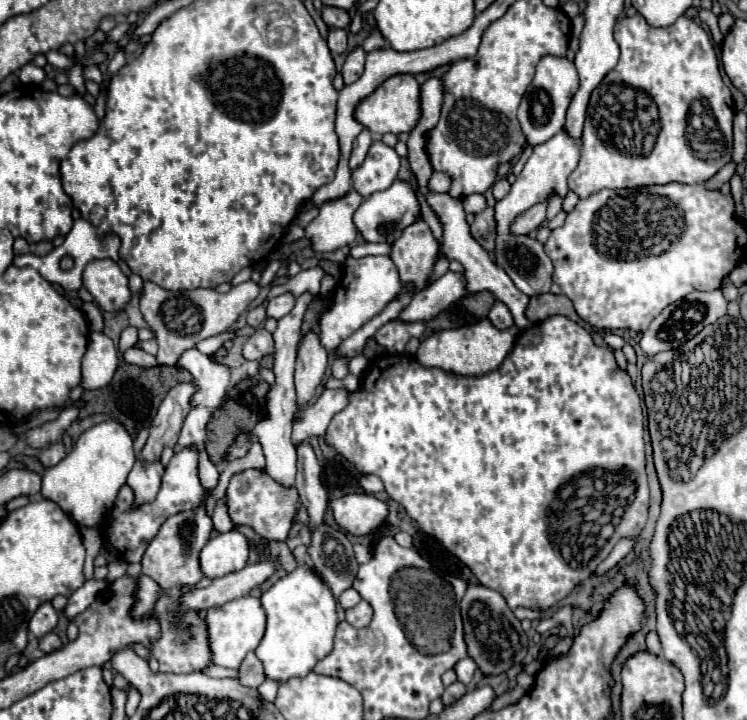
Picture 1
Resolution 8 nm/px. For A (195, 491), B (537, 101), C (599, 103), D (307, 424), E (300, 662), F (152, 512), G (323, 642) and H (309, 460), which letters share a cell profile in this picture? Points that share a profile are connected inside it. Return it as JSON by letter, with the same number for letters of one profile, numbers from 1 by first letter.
{"A":1,"B":2,"C":3,"D":4,"E":5,"F":1,"G":5,"H":6}

